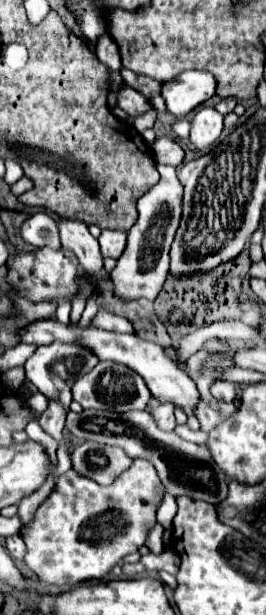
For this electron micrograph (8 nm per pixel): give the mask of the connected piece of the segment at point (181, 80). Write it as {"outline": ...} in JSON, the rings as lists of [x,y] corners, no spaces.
{"outline":[[[183,71],[173,81],[163,83],[161,95],[165,97],[167,111],[175,117],[185,117],[189,111],[193,111],[203,101],[211,99],[215,95],[215,75],[201,71]]]}

